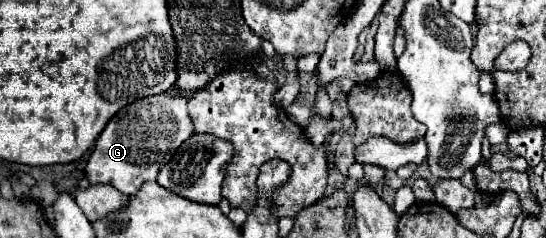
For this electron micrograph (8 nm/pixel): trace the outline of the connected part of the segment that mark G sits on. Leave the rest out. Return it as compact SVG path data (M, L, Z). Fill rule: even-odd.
M162 93L138 99L126 105L120 115L114 115L96 139L94 153L86 165L86 175L90 183L110 183L124 195L134 195L142 187L142 183L156 181L160 167L172 159L176 147L180 147L194 131L194 125L186 111L186 101L188 99L182 95ZM126 111L134 115L124 115Z

